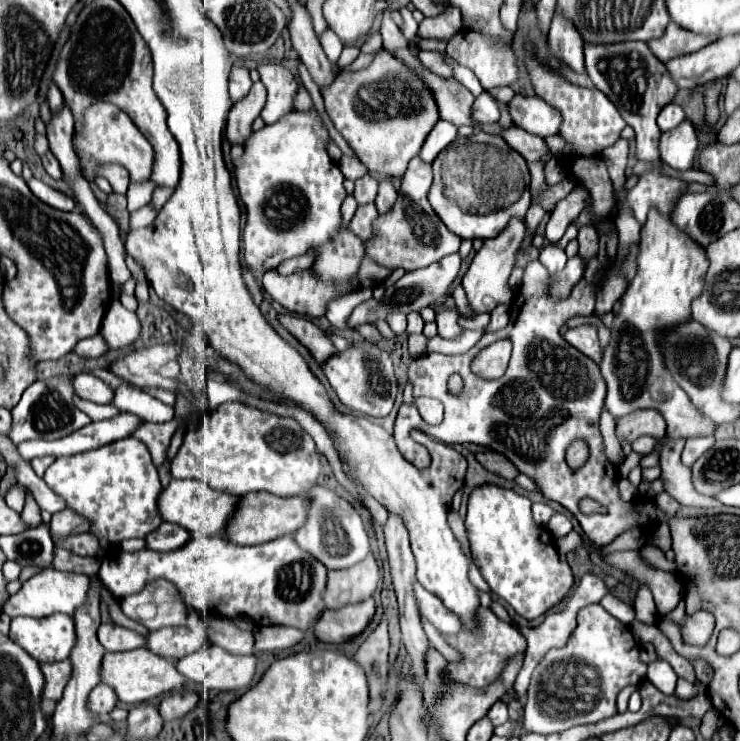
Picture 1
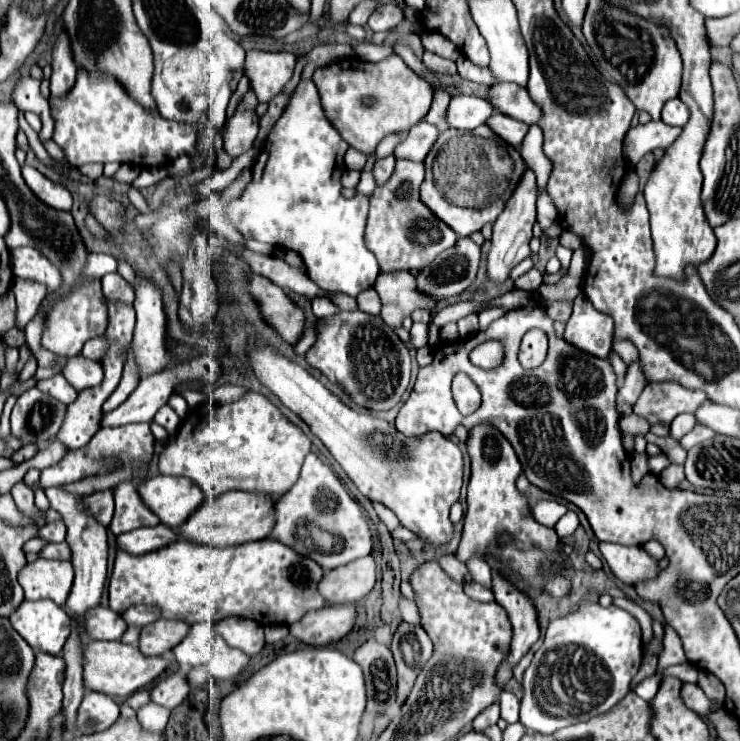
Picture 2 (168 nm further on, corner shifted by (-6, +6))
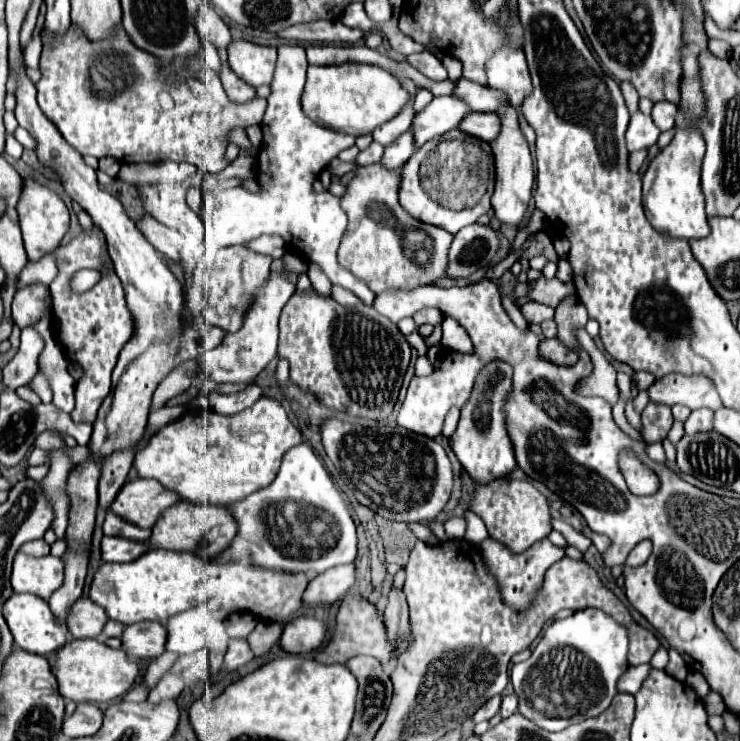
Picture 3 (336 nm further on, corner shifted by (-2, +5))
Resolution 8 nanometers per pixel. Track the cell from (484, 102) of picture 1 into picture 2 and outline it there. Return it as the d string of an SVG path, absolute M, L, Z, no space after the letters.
M457 95L457 97L451 97L451 101L449 101L445 121L453 129L471 131L471 129L483 125L491 113L493 113L493 107L489 105L489 101L485 101L481 97Z

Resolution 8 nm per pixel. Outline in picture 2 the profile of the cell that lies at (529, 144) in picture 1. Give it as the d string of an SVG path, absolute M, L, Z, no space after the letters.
M493 113L489 117L489 121L485 121L485 125L495 133L499 135L503 141L507 141L509 145L515 145L519 147L523 137L527 135L527 125L517 121L517 119L511 119L509 115L503 115L503 113Z

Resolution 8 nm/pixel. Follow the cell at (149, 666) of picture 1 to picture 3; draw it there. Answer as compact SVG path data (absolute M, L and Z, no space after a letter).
M85 638L71 640L61 650L57 650L51 662L53 672L59 682L59 692L63 698L73 702L111 702L129 692L139 676L139 662L131 660L125 650L113 650L103 642Z

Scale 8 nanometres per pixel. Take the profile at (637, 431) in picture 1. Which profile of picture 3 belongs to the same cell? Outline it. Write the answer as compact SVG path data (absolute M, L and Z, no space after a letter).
M667 374L665 378L655 380L647 392L649 392L649 402L653 404L665 404L665 406L681 404L691 410L721 408L719 394L715 392L711 380L703 376L695 378L683 374Z

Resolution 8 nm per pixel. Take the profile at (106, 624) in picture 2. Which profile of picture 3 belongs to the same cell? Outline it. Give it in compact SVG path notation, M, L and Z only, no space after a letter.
M79 598L71 606L67 626L73 638L99 638L107 620L109 618L101 606L89 598Z

